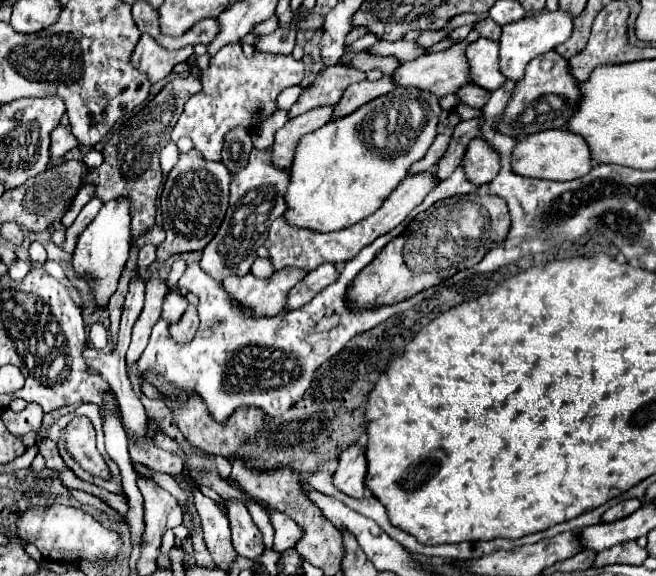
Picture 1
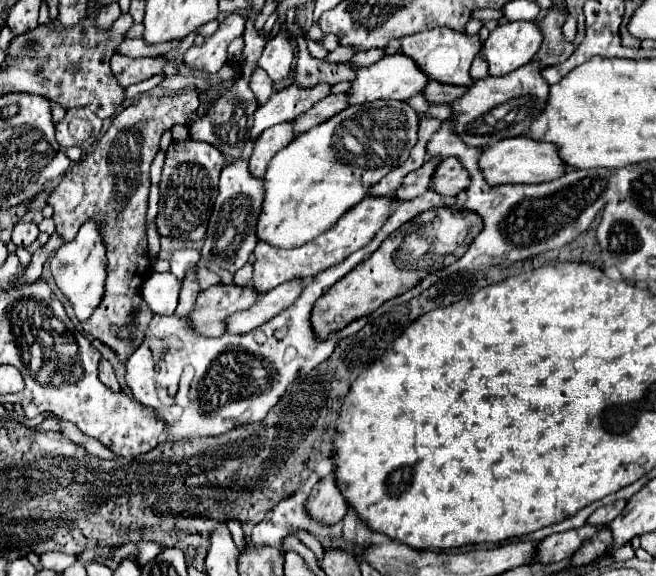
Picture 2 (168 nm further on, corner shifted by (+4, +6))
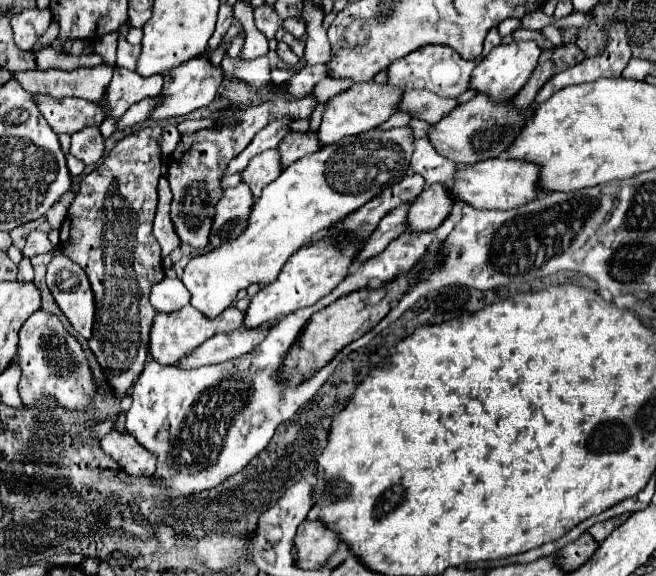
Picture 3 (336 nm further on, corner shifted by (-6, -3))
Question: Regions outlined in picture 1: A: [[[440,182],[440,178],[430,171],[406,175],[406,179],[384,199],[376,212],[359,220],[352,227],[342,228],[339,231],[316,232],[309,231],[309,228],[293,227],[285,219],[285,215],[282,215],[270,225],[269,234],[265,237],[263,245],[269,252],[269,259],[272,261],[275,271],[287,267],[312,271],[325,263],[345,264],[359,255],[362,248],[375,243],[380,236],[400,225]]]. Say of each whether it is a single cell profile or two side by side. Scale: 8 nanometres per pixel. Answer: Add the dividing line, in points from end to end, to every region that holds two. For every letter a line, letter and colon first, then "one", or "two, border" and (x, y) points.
A: one

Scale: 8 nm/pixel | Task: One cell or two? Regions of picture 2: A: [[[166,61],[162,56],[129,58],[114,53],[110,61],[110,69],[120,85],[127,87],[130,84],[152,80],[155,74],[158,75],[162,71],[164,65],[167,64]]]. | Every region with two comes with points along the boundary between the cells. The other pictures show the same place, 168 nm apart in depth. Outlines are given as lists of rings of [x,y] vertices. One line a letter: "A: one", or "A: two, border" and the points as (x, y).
A: one

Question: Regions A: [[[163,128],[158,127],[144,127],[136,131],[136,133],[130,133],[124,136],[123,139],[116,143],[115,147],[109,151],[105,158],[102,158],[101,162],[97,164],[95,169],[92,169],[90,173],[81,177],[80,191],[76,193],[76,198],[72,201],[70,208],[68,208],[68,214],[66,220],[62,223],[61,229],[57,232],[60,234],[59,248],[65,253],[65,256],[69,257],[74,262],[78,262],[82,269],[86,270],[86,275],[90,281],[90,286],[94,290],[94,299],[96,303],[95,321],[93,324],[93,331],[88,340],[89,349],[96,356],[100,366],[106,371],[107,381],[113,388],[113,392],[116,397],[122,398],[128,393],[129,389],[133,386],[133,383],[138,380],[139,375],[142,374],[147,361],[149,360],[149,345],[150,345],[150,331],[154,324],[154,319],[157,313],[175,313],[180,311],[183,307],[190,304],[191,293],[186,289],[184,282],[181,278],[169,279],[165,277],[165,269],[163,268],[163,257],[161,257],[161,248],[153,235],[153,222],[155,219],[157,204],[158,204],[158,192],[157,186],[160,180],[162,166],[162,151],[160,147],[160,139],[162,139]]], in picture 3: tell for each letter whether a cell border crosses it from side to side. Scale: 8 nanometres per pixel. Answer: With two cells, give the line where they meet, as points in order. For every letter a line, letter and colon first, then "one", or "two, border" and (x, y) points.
A: two, border (164, 277), (150, 289), (148, 297), (149, 303), (157, 312)

